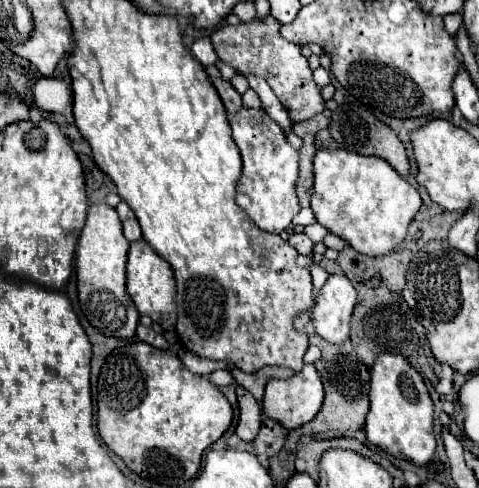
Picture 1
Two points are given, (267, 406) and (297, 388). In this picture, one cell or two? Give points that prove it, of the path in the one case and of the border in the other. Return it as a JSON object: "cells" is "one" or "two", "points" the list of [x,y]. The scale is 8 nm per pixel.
{"cells":"one","points":[[295,396]]}

